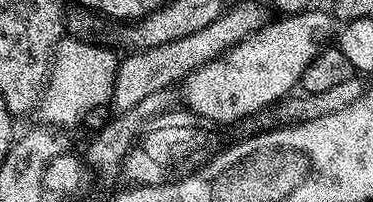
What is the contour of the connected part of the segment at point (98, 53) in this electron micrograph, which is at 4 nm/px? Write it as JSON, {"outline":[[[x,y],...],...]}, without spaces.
{"outline":[[[67,37],[58,44],[53,70],[37,109],[42,117],[40,120],[46,126],[59,129],[70,129],[75,124],[78,126],[84,122],[88,110],[106,106],[112,100],[119,57],[111,50],[92,43]]]}

